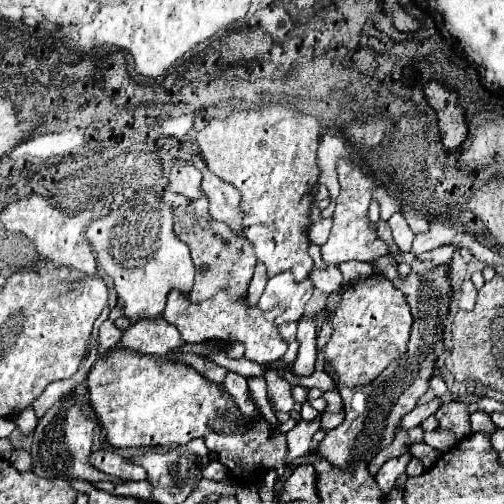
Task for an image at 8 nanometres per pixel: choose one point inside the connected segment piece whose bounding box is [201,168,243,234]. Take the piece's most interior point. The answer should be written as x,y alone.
223,199

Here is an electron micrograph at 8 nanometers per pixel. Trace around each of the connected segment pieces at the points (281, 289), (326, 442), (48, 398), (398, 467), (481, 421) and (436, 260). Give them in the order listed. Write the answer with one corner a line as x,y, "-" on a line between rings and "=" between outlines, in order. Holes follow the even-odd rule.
281,272
267,282
265,292
259,300
259,308
269,310
277,304
283,304
285,312
277,318
277,324
299,320
305,312
307,300
313,296
313,290
315,290
315,284
311,282
309,274
301,282
295,282
291,272
=
391,254
375,260
375,268
377,268
379,274
387,276
387,279
391,280
407,296
407,302
409,302
409,308
411,308
411,314
413,314
409,350
399,360
391,362
377,376
377,380
371,382
369,386
361,386
361,388
339,386
337,388
341,398
343,398
345,420
335,430
327,432
327,436
323,438
323,442
317,448
321,458
333,462
333,466
337,466
337,468
349,468
355,462
369,462
379,450
387,448
393,442
395,428
399,426
401,418
417,406
417,400
429,388
429,380
433,376
435,362
445,352
445,344
443,344
445,324
443,324
443,320
445,320
445,316
449,312
449,304
453,300
451,298
453,288
451,288
447,272
443,270
439,274
439,268
435,268
429,276
419,276
419,274
411,272
411,278
405,278
405,284
404,280
401,279
400,283
400,279
397,277
397,274
399,274
397,272
397,262
-
357,392
361,392
363,398
365,398
365,408
363,410
361,408
357,410
355,406
351,406
353,396
=
90,336
89,345
87,348
86,356
82,361
77,372
72,375
69,379
57,380
51,382
43,394
37,398
37,402
33,402
33,410
37,414
37,418
41,418
61,396
69,394
71,390
84,381
92,367
92,363
97,359
99,354
98,344
93,336
=
403,454
403,456
391,458
389,462
385,462
381,466
381,470
377,472
375,480
377,480
377,484
379,484
379,488
383,492
389,492
389,490
395,488
395,482
405,472
405,466
409,464
409,460
411,460
411,454
=
473,412
469,416
469,424
471,424
471,432
489,432
489,434
495,432
495,424
485,412
=
445,244
445,246
439,246
439,248
420,254
419,260
430,261
435,266
443,263
449,263
451,258
453,258
453,252
455,252
457,248
459,248
457,244

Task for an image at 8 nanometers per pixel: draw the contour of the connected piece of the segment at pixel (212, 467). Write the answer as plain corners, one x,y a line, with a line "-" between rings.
211,460
211,464
203,472
203,478
207,480
223,480
227,476
229,476
229,470
219,460

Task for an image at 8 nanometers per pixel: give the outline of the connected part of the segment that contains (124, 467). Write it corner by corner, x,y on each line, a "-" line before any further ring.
95,450
89,456
89,464
99,472
121,478
121,480
145,480
145,470
141,466
129,464
125,458
121,458
115,452

